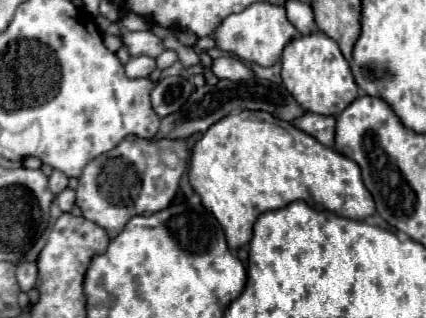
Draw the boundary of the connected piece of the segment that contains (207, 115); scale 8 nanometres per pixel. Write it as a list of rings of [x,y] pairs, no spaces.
[[[251,78],[247,82],[219,80],[215,86],[205,84],[201,88],[195,88],[195,92],[189,96],[189,100],[183,104],[183,108],[179,112],[173,112],[161,120],[161,126],[159,126],[157,134],[153,136],[153,140],[161,140],[161,138],[185,140],[195,132],[207,130],[219,118],[223,118],[231,112],[245,110],[245,108],[247,110],[265,110],[265,112],[273,114],[279,120],[285,120],[285,122],[293,122],[305,114],[305,110],[297,104],[297,100],[283,86],[277,86],[269,80],[261,80],[261,78]]]

